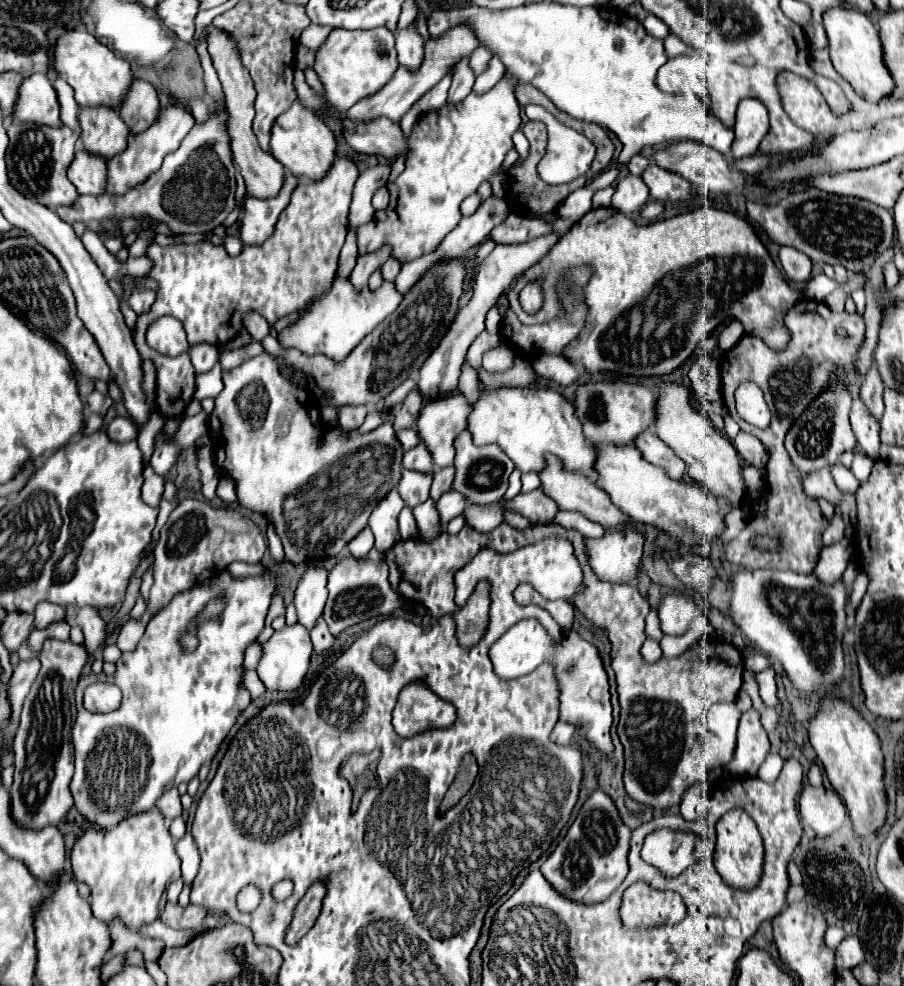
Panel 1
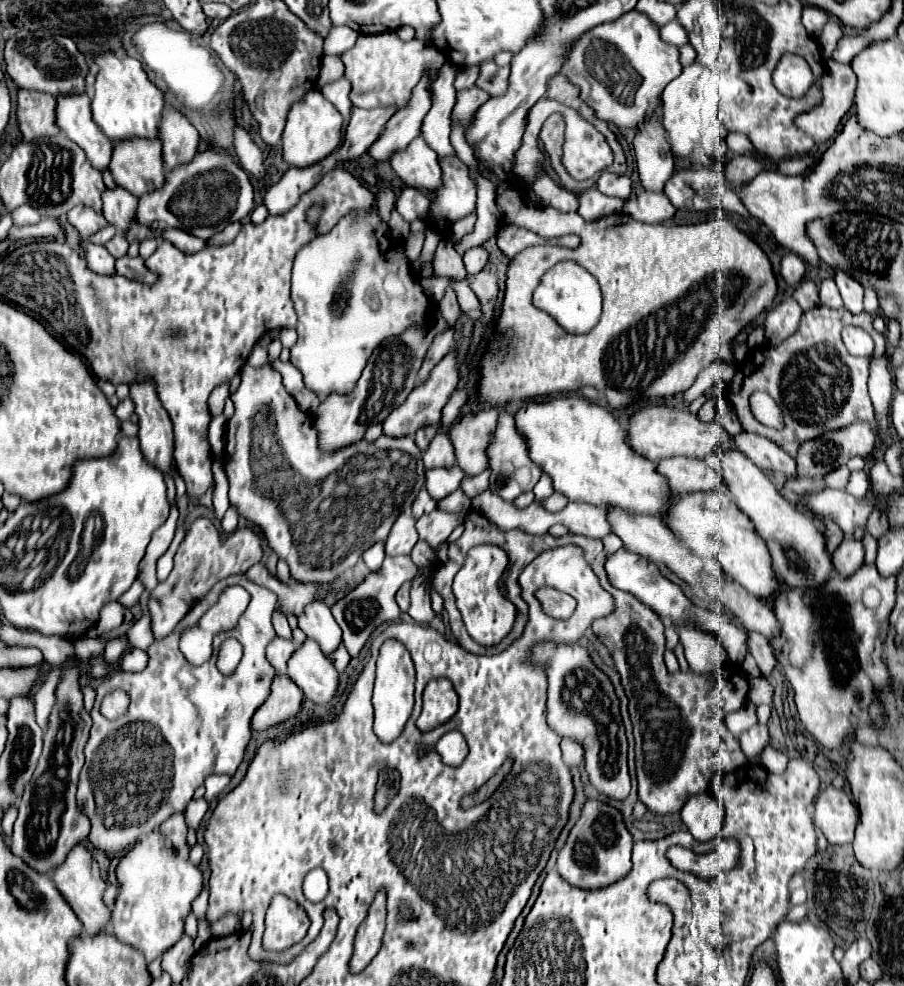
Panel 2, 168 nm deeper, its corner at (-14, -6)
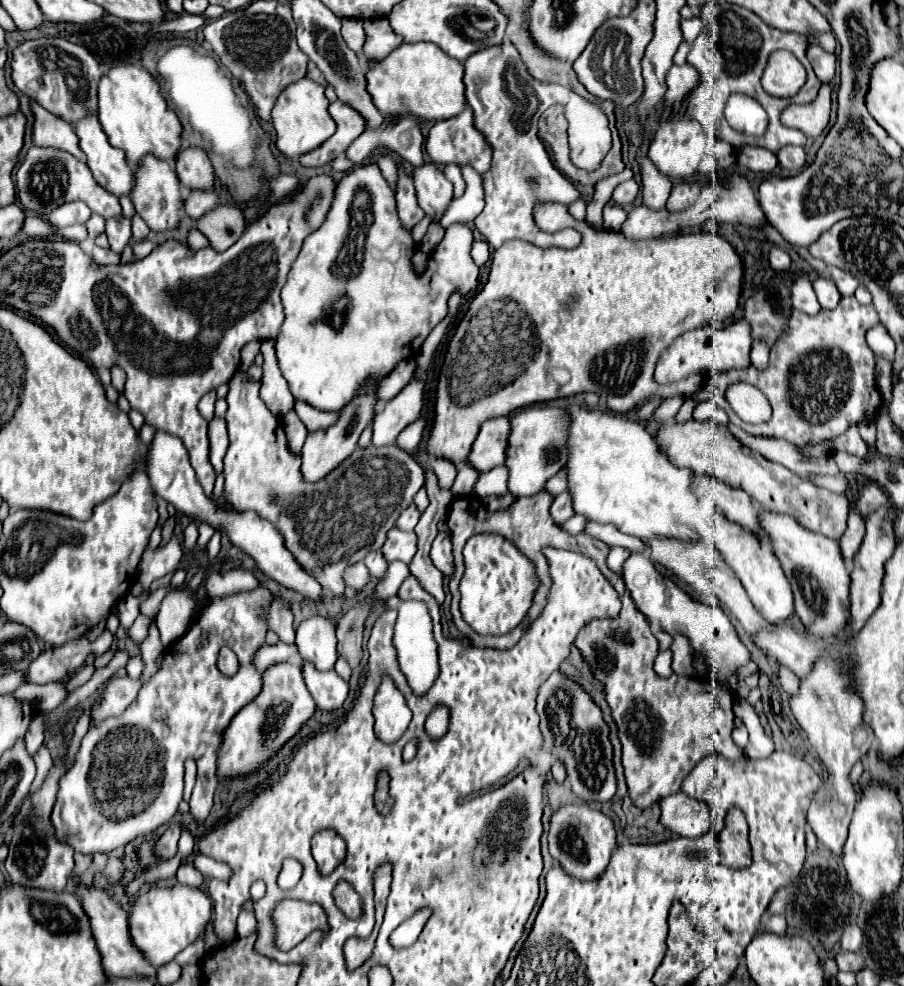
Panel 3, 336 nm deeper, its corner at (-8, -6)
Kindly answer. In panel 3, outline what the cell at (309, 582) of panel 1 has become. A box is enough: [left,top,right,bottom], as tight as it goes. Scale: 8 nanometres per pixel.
[296,615,338,671]

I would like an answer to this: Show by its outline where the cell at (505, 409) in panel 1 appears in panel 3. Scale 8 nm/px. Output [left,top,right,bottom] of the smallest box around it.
[564,405,698,541]

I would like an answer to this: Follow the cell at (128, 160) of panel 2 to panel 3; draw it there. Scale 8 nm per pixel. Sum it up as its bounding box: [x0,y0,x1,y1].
[132,157,182,231]

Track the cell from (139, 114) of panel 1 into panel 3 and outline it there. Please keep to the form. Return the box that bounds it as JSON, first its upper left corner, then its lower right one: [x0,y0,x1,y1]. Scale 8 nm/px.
[174,147,214,189]

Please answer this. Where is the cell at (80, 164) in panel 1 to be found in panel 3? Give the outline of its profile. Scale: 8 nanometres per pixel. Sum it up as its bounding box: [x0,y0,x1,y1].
[106,215,132,253]

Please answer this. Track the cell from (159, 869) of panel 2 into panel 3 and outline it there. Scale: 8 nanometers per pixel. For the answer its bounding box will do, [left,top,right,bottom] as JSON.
[130,883,212,967]

